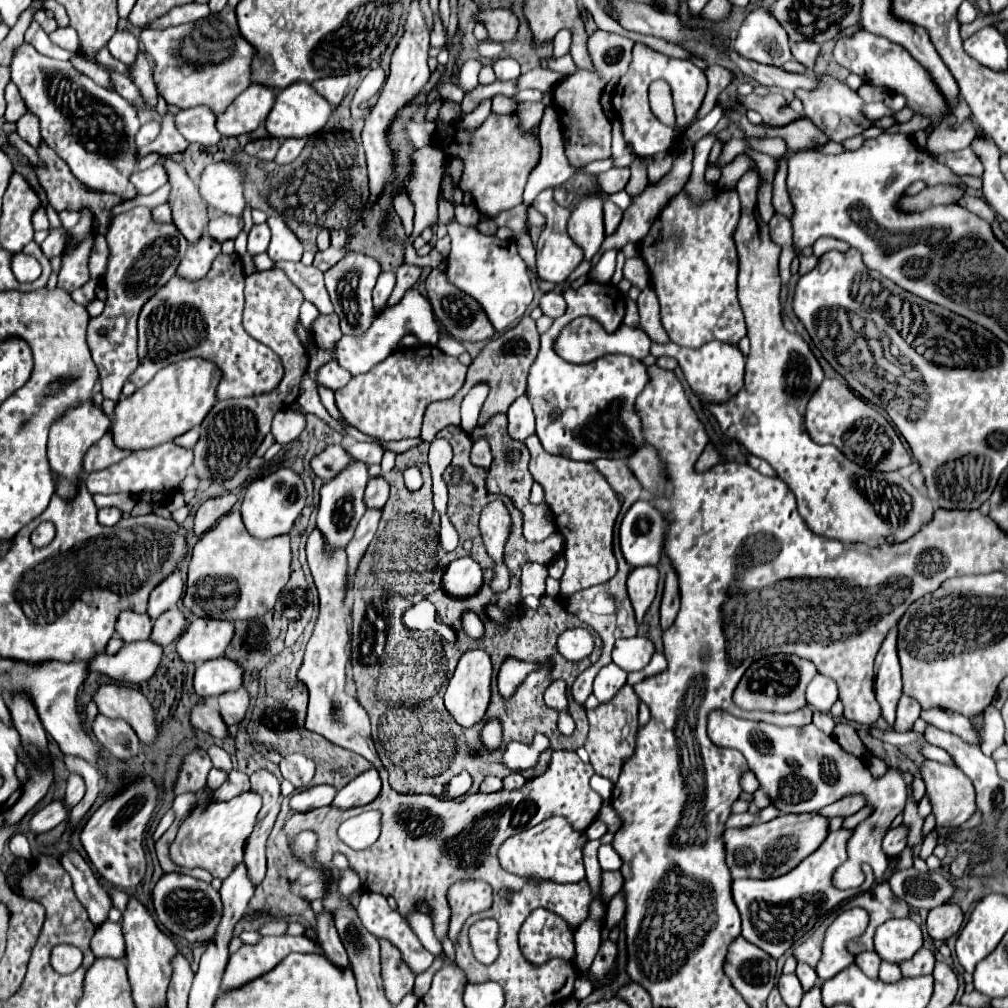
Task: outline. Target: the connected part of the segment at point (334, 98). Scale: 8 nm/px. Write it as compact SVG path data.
M329 76L329 78L315 80L311 86L323 98L327 98L327 102L331 102L331 106L337 106L343 100L343 96L345 96L345 90L349 86L349 80L347 80L347 76Z

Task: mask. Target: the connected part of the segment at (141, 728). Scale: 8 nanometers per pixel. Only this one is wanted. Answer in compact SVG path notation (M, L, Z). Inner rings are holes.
M103 684L95 690L93 700L99 708L99 714L129 722L143 744L149 746L155 742L157 726L153 708L139 690L125 684Z

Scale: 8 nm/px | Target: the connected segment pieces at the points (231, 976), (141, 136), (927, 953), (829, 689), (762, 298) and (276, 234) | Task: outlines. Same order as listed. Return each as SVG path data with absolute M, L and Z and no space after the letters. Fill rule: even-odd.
M265 936L257 944L243 944L231 954L227 970L223 974L223 990L243 986L245 982L259 978L261 974L275 968L291 952L315 952L323 954L323 948L307 936Z
M149 122L149 124L141 126L141 130L139 130L139 134L137 134L135 142L137 142L137 146L145 146L145 144L153 142L153 140L157 138L157 134L159 134L159 124Z
M921 948L913 958L899 964L903 976L907 976L907 978L931 974L933 966L935 966L935 954L931 950L927 950L927 948Z
M817 674L809 686L807 686L807 704L813 708L813 710L819 710L819 712L829 712L831 706L837 702L839 698L839 692L837 692L837 684L827 678L827 676L821 676Z
M747 170L737 184L741 200L741 220L735 232L739 252L739 302L751 340L745 390L727 402L703 402L703 406L719 420L727 436L737 438L751 454L763 458L777 470L779 478L795 494L799 514L813 534L843 544L867 544L869 548L905 542L913 538L923 524L931 522L935 514L933 502L915 490L899 472L883 474L867 470L845 458L835 446L815 444L803 428L805 406L825 376L809 344L783 328L777 268L781 248L771 242L769 228L757 212L757 186L759 174L755 170Z
M273 216L267 220L267 224L271 226L271 232L273 232L267 248L269 258L275 262L281 262L281 260L299 262L303 256L303 244L293 234L293 230L285 224L285 220L279 216Z

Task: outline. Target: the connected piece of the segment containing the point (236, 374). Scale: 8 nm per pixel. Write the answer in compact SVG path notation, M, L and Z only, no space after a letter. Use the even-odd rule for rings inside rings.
M221 252L207 276L199 282L187 282L179 278L179 274L173 274L171 280L145 302L139 314L139 366L129 380L141 388L167 364L203 358L221 370L217 400L271 392L283 378L283 366L273 350L251 338L241 326L243 282L243 264L235 252Z

